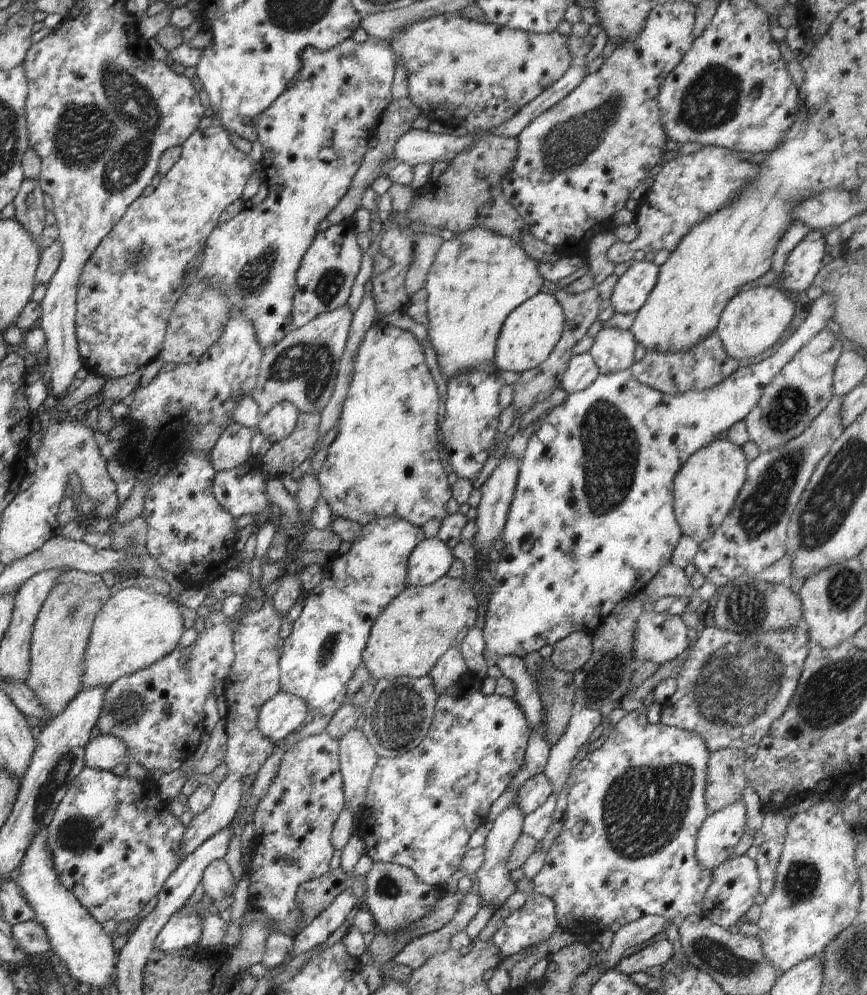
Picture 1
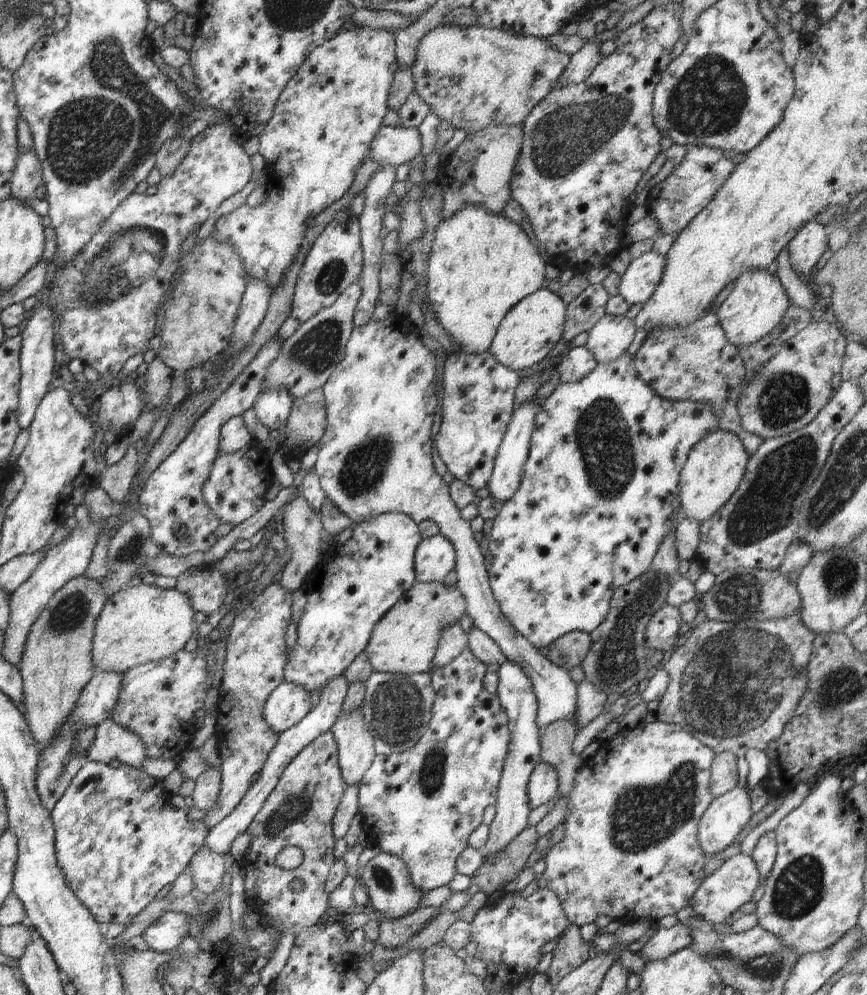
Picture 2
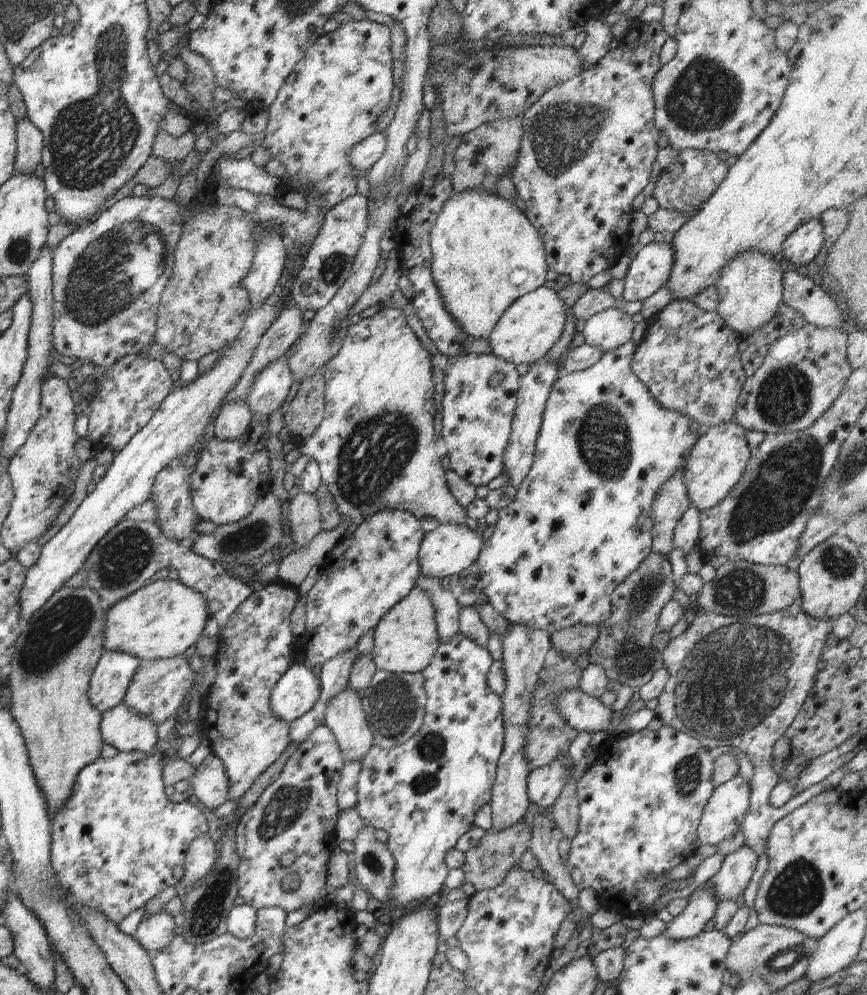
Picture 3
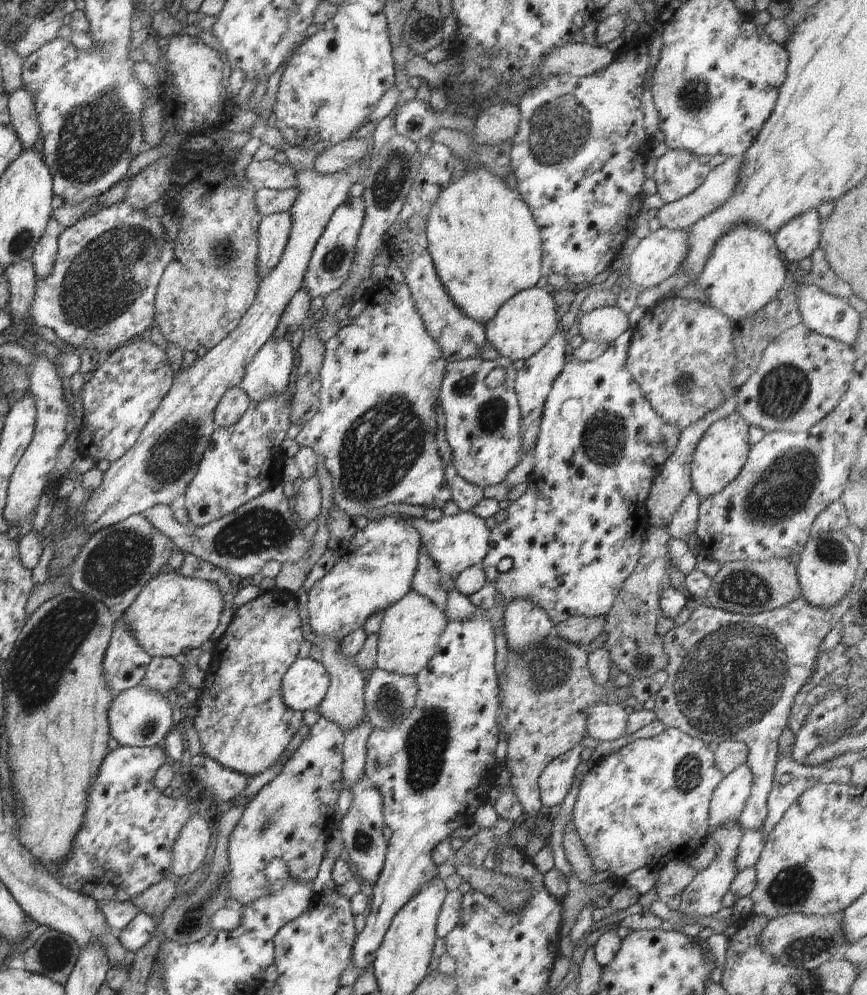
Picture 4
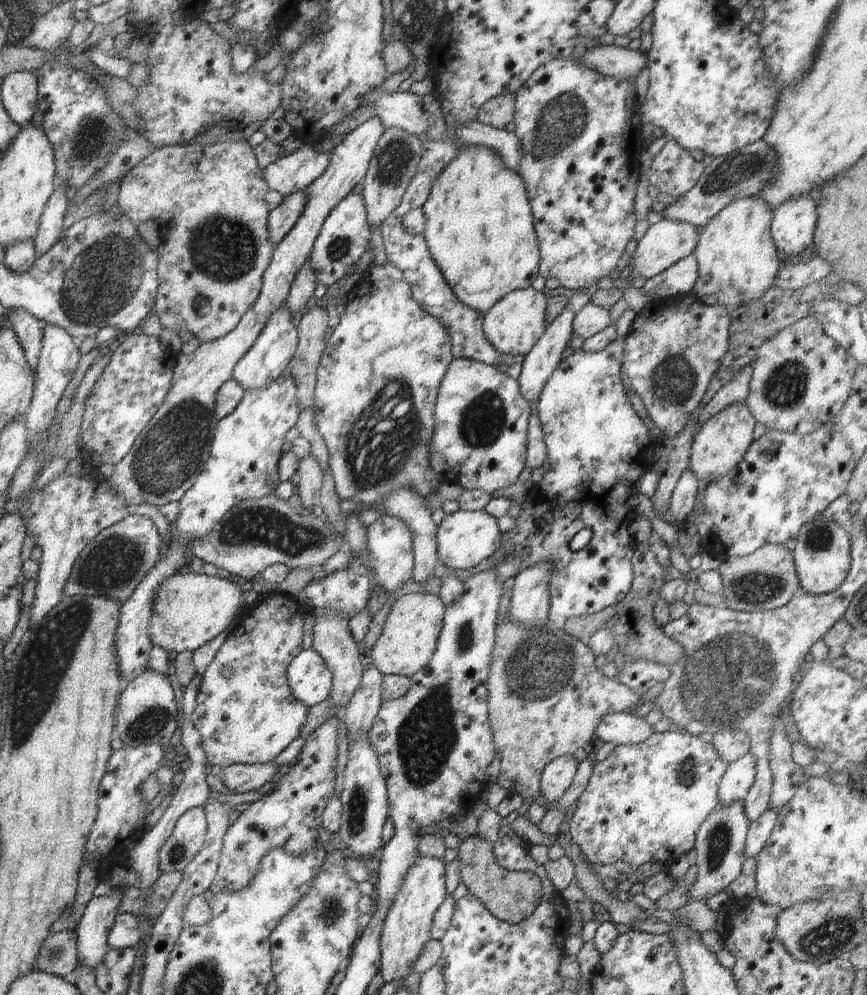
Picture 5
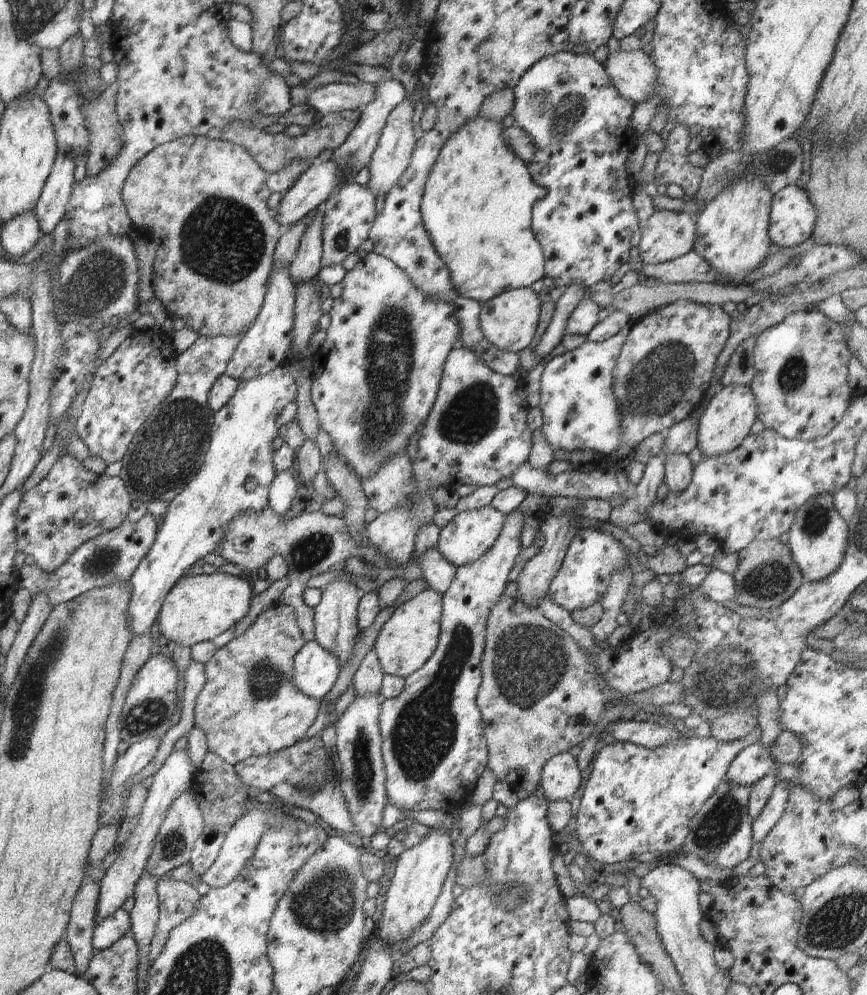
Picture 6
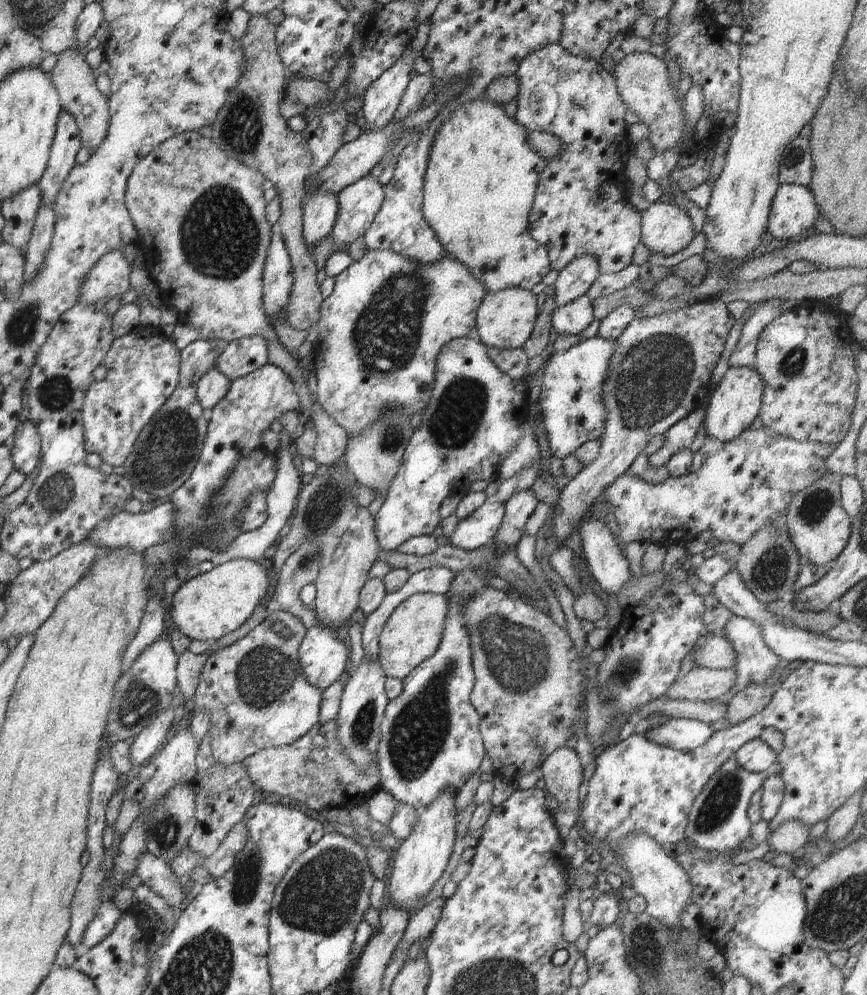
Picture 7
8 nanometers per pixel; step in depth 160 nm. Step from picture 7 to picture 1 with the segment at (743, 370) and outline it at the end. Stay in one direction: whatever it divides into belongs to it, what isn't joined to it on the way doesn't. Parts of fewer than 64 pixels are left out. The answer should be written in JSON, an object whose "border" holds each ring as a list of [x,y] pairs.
{"border":[[[726,438],[697,450],[680,467],[673,480],[673,507],[684,536],[693,538],[698,544],[713,537],[744,486],[747,464],[742,447],[732,444]]]}

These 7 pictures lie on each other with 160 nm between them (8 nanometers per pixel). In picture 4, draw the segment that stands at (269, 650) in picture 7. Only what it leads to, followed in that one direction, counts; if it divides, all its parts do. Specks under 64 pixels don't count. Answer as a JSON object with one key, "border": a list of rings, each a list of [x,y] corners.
{"border":[[[273,588],[261,591],[256,598],[235,611],[228,628],[221,636],[216,636],[212,664],[200,688],[201,694],[196,700],[197,714],[192,722],[204,755],[248,778],[275,764],[290,744],[292,736],[303,725],[302,713],[284,704],[281,691],[283,676],[294,664],[304,641],[296,599],[292,593]]]}

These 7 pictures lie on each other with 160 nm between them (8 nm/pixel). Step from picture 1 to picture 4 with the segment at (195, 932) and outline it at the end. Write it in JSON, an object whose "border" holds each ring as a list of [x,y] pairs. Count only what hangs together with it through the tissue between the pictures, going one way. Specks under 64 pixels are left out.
{"border":[[[139,913],[124,930],[112,929],[112,934],[134,954],[152,940],[156,929],[157,924],[149,914]]]}

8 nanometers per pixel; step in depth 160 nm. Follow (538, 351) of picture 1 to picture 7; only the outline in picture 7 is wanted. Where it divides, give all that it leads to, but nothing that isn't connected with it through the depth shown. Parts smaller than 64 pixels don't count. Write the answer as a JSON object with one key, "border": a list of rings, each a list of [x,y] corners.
{"border":[[[508,287],[495,293],[486,293],[477,310],[475,336],[485,345],[499,350],[521,348],[530,338],[538,316],[535,294],[520,287]]]}

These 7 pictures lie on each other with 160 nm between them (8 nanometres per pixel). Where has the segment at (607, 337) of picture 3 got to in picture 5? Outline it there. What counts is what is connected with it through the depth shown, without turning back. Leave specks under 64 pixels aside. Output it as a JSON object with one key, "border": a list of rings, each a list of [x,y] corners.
{"border":[[[588,303],[582,310],[575,312],[573,331],[583,339],[590,338],[614,324],[609,311],[594,303]]]}

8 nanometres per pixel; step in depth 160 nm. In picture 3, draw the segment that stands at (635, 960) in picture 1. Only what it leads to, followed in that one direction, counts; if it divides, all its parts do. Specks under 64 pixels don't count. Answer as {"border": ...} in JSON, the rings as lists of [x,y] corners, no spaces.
{"border":[[[704,883],[692,892],[686,902],[686,908],[668,923],[664,936],[672,940],[687,940],[699,936],[708,921],[715,918],[719,899],[714,896],[712,886]]]}

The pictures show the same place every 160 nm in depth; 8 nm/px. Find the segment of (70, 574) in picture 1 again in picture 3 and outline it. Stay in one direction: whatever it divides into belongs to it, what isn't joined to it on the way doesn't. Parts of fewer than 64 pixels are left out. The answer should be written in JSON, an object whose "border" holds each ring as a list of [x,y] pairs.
{"border":[[[60,588],[49,600],[38,610],[30,616],[30,620],[23,622],[23,630],[20,637],[16,640],[14,656],[18,658],[24,658],[20,660],[26,668],[24,670],[12,670],[12,664],[10,664],[10,674],[8,674],[8,687],[11,690],[11,708],[9,710],[12,714],[12,718],[16,720],[20,734],[24,740],[24,746],[26,746],[26,754],[28,754],[28,762],[32,766],[32,772],[34,772],[34,778],[36,778],[36,784],[42,792],[42,796],[45,797],[46,804],[48,805],[47,811],[50,814],[58,812],[58,808],[64,808],[64,805],[68,802],[68,798],[72,796],[72,788],[76,784],[76,776],[78,772],[81,772],[88,764],[96,762],[101,757],[103,750],[103,739],[100,733],[100,724],[103,714],[100,710],[90,704],[90,698],[88,698],[88,688],[90,688],[90,680],[92,678],[92,672],[96,669],[100,658],[104,652],[104,630],[107,628],[107,609],[108,607],[98,598],[96,592],[92,592],[90,588]]]}

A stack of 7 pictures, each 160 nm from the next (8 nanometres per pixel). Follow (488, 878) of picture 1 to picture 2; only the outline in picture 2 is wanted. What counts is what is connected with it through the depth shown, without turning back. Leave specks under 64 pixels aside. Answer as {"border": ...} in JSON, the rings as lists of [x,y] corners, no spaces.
{"border":[[[506,660],[504,664],[500,664],[497,675],[498,691],[496,694],[506,716],[508,716],[510,744],[508,744],[508,754],[504,758],[504,769],[494,802],[495,818],[489,825],[488,841],[482,848],[482,854],[485,858],[494,858],[528,825],[531,812],[527,794],[528,782],[534,768],[542,762],[540,757],[540,754],[542,754],[540,732],[538,724],[536,724],[538,704],[528,674],[512,660]]]}

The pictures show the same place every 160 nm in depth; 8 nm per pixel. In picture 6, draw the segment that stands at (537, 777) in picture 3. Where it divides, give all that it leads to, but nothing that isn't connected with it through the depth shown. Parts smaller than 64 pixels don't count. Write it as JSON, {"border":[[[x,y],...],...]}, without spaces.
{"border":[[[565,752],[553,756],[542,769],[540,786],[544,788],[543,796],[549,801],[558,802],[561,800],[569,800],[574,802],[574,794],[582,784],[581,770],[577,765],[577,758],[571,753]]]}

